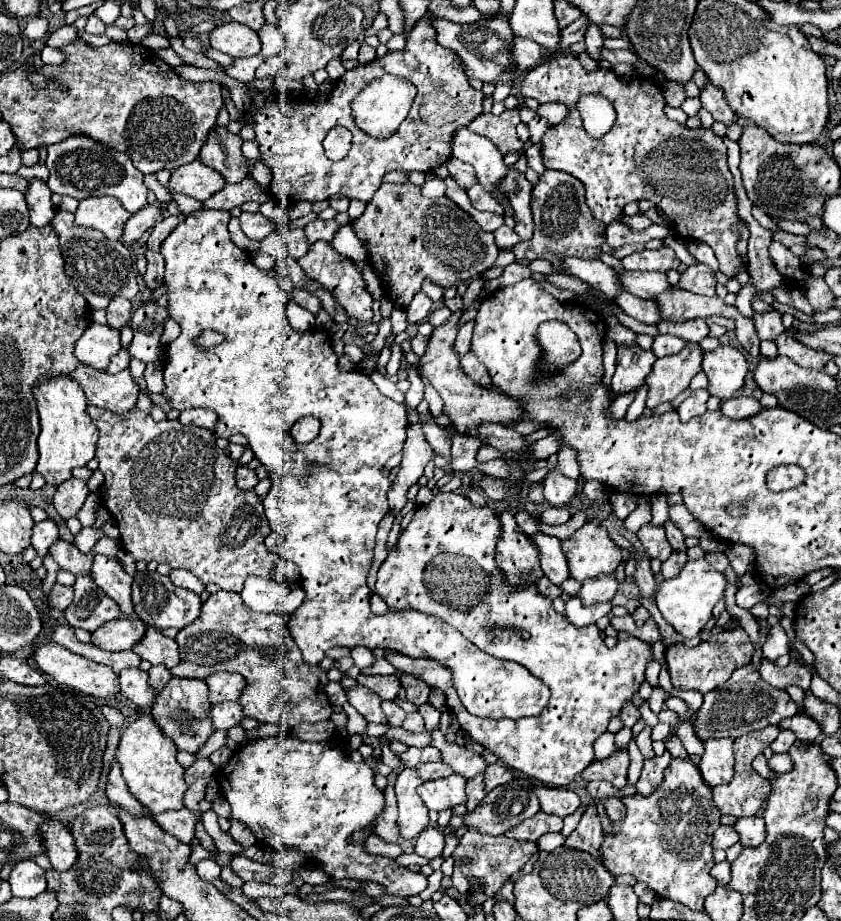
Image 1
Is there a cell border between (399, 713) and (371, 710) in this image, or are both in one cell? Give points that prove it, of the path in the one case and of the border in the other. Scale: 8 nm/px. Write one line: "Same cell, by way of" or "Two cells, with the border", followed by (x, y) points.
Two cells, with the border (382, 700), (381, 708), (384, 710), (389, 725)

